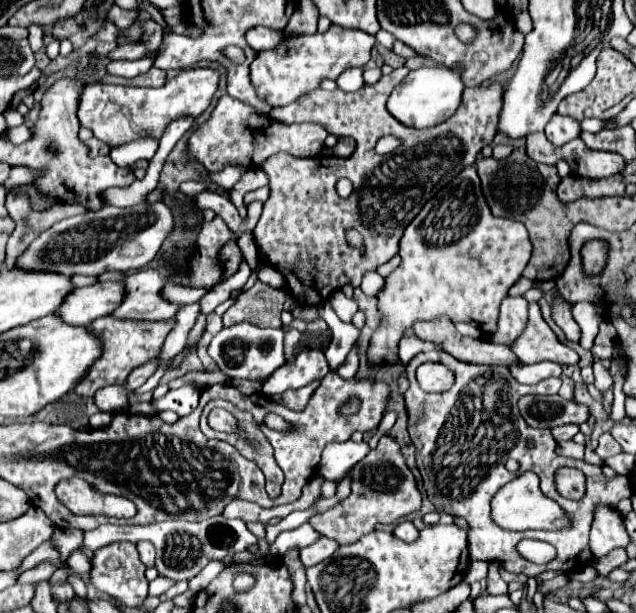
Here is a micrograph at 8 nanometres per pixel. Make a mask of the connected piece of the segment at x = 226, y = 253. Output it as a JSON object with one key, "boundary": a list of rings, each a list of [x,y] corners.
{"boundary":[[[227,242],[227,244],[223,244],[223,248],[219,250],[217,260],[219,260],[221,266],[223,266],[223,278],[221,278],[221,282],[225,282],[225,280],[227,280],[229,276],[233,276],[233,274],[237,272],[237,268],[241,266],[241,262],[243,262],[243,252],[241,252],[241,248],[239,248],[235,242]]]}

